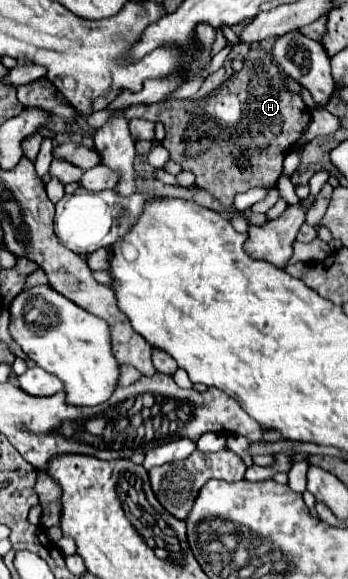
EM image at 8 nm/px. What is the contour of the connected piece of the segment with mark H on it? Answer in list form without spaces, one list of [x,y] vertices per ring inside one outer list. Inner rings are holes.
[[[251,47],[243,59],[243,69],[233,73],[233,77],[211,91],[201,103],[191,99],[171,99],[155,105],[135,105],[125,109],[123,114],[127,120],[143,118],[163,123],[167,137],[161,145],[169,151],[171,159],[181,163],[183,169],[193,171],[197,185],[225,205],[233,203],[235,193],[245,193],[253,187],[271,187],[271,183],[277,185],[285,153],[311,121],[311,111],[303,97],[285,89],[281,67],[271,53],[261,47]],[[229,95],[235,95],[241,107],[235,121],[225,121],[223,115],[217,115],[219,109],[215,109]]]

